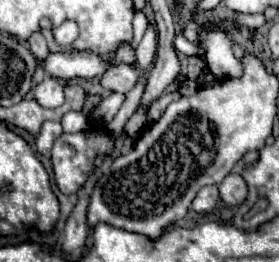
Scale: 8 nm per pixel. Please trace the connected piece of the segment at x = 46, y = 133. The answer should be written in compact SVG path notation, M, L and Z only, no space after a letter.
M44 122L42 124L42 130L40 130L40 136L36 138L36 150L40 154L48 154L52 150L52 144L56 138L62 136L62 126L60 122L56 122L56 134L54 134L54 122Z

